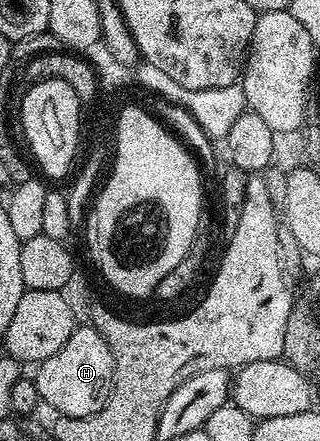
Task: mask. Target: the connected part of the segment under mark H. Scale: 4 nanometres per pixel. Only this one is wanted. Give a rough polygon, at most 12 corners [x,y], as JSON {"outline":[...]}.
{"outline":[[81,324],[39,362],[41,402],[97,413],[112,389],[108,341]]}

